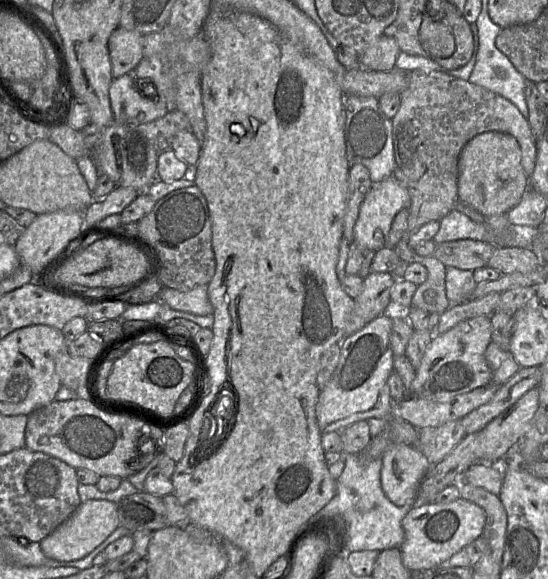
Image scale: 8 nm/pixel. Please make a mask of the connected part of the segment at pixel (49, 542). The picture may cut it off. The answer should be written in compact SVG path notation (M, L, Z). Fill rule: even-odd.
M88 500L55 531L40 542L44 555L55 561L79 561L104 542L120 525L117 504L107 500Z

